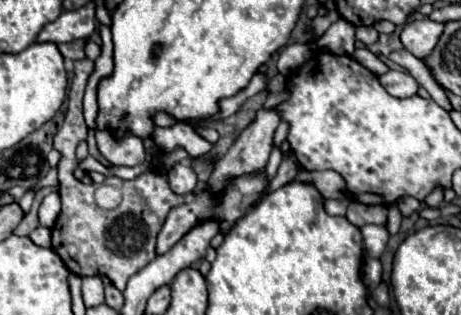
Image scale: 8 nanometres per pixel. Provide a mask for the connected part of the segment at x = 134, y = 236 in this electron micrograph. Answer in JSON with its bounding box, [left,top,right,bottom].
[51,58,185,292]

